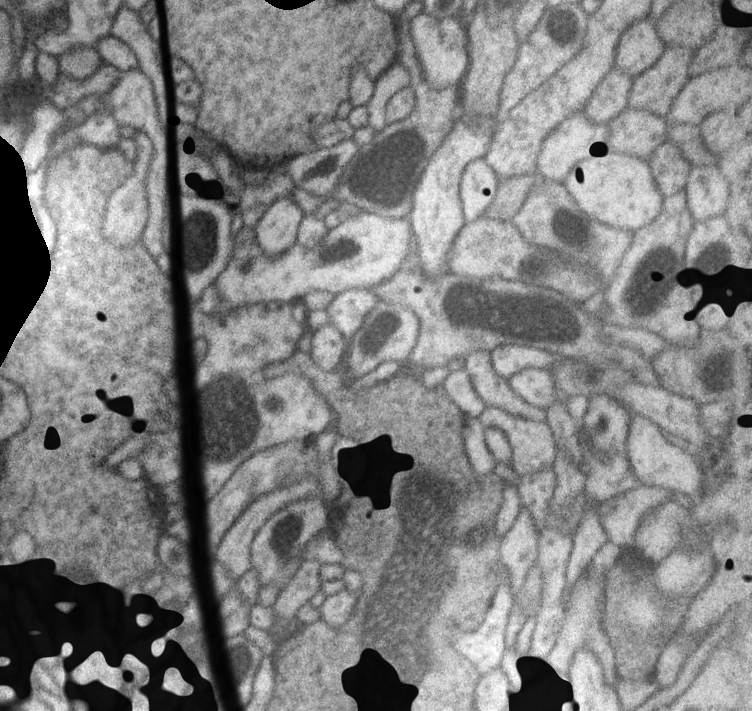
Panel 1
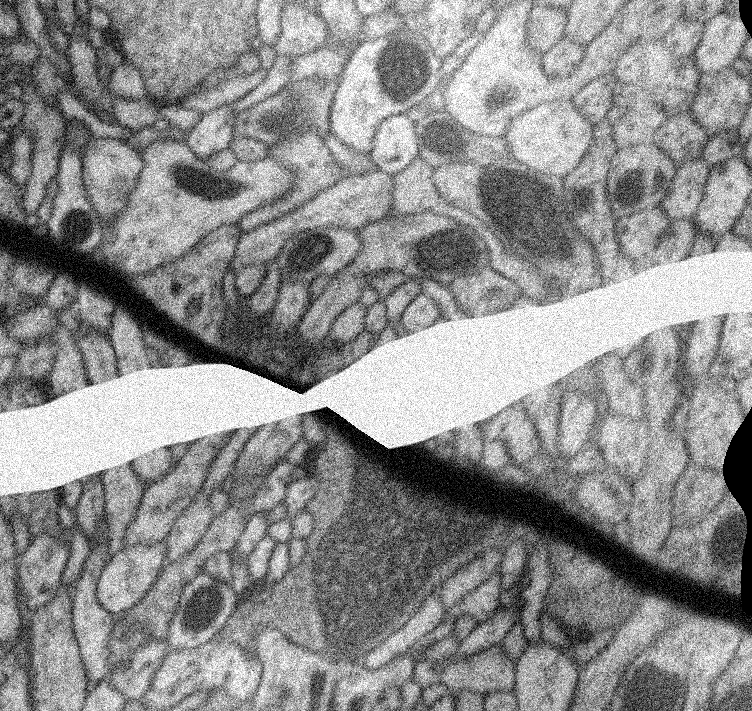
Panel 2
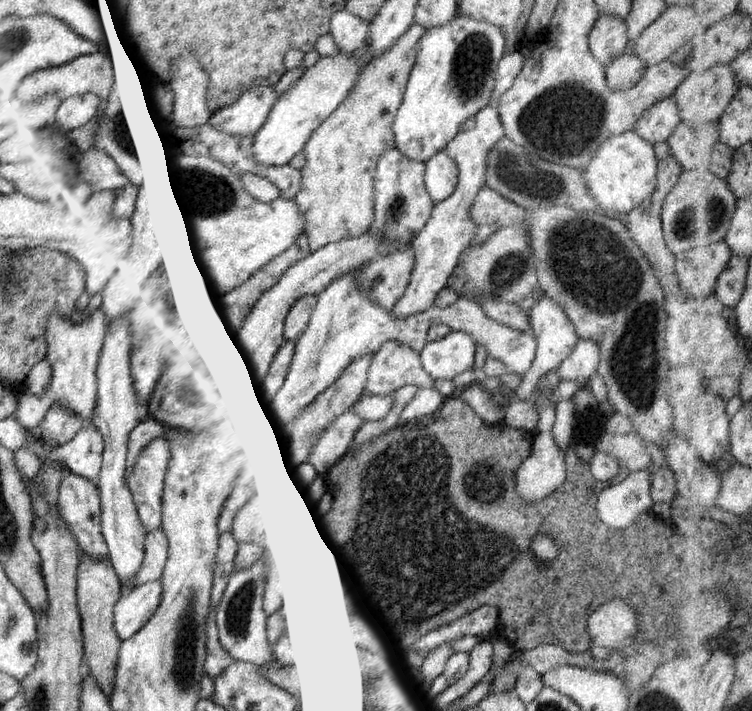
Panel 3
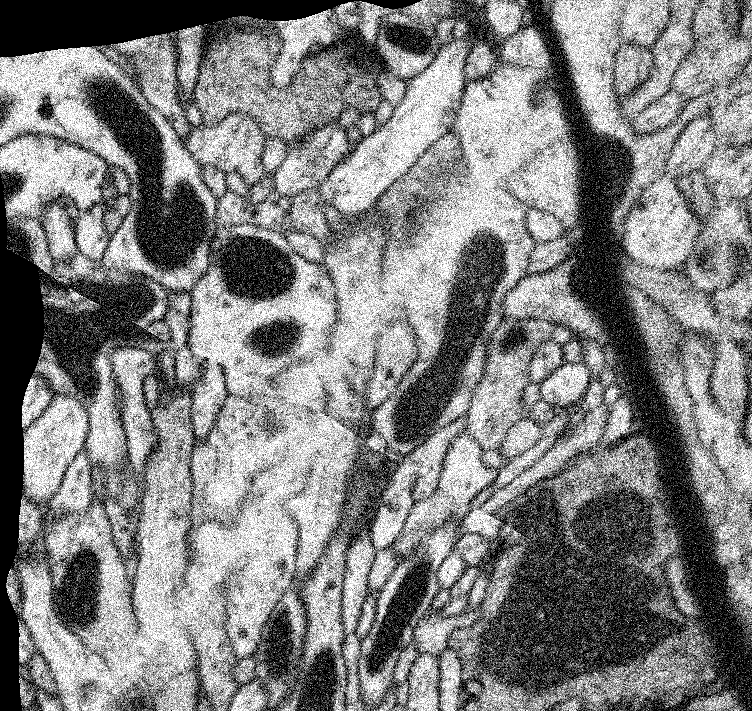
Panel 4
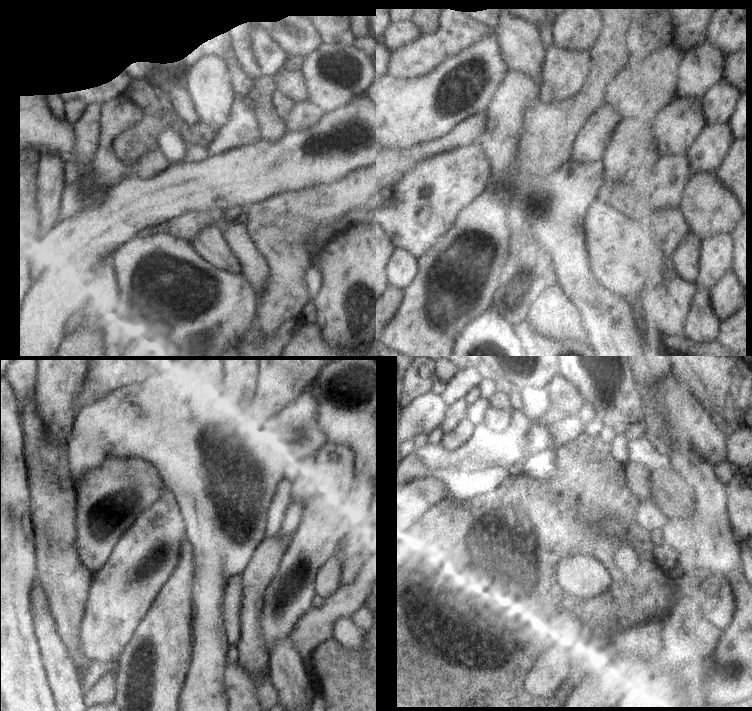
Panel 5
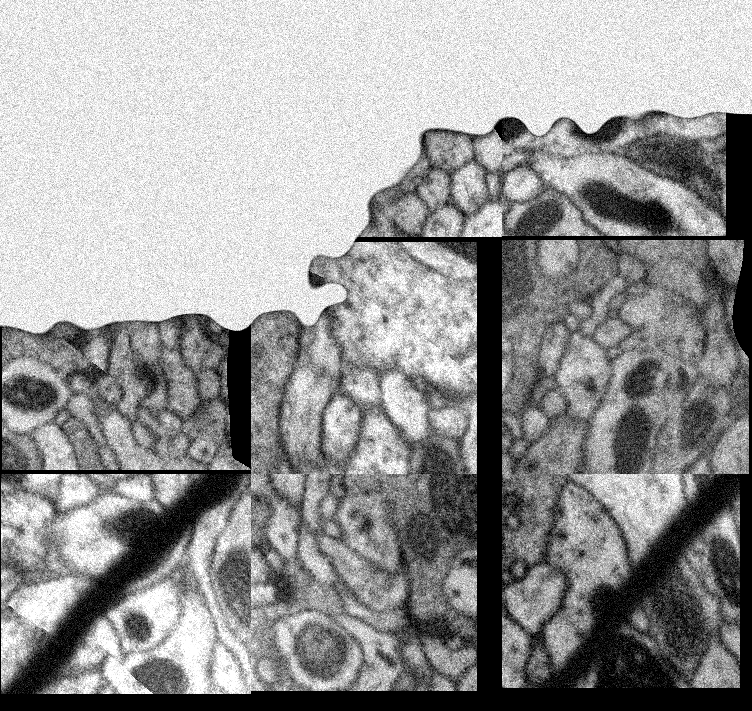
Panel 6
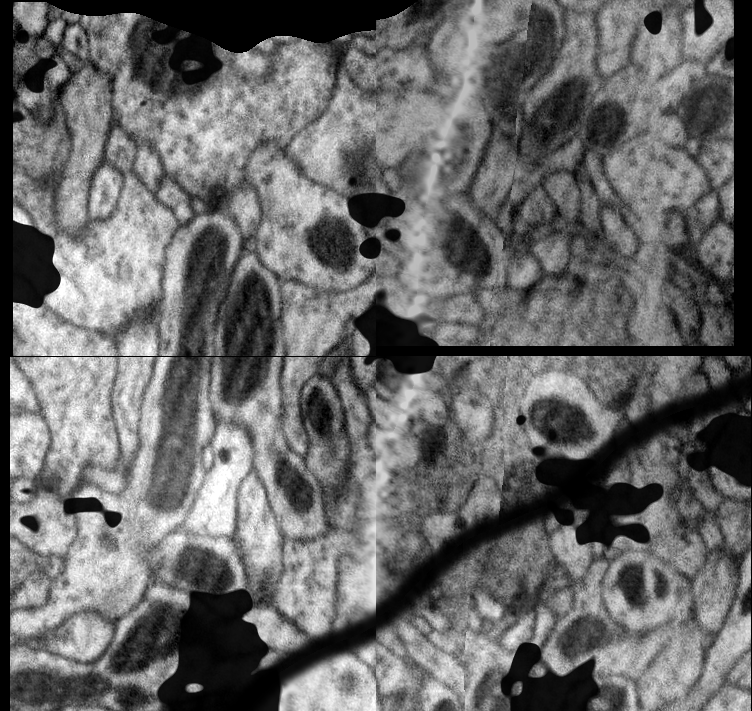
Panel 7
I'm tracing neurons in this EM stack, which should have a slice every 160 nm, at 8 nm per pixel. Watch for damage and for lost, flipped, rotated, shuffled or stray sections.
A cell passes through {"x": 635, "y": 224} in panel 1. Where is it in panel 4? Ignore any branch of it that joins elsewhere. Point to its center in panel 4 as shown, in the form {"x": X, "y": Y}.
{"x": 660, "y": 233}

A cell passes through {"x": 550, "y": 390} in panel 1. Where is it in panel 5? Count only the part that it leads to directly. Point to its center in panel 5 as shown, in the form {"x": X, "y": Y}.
{"x": 426, "y": 414}

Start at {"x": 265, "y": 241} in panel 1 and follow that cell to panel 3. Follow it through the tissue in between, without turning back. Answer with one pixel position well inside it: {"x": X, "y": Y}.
{"x": 299, "y": 112}

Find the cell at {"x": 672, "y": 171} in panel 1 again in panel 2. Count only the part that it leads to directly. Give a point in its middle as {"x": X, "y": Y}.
{"x": 594, "y": 101}

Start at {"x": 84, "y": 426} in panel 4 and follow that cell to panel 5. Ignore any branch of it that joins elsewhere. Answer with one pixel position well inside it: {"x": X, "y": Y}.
{"x": 354, "y": 136}

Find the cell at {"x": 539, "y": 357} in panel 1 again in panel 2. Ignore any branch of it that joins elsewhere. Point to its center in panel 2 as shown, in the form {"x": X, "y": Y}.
{"x": 404, "y": 295}

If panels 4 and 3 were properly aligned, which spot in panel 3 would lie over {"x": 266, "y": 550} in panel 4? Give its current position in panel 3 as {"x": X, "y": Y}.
{"x": 152, "y": 468}

